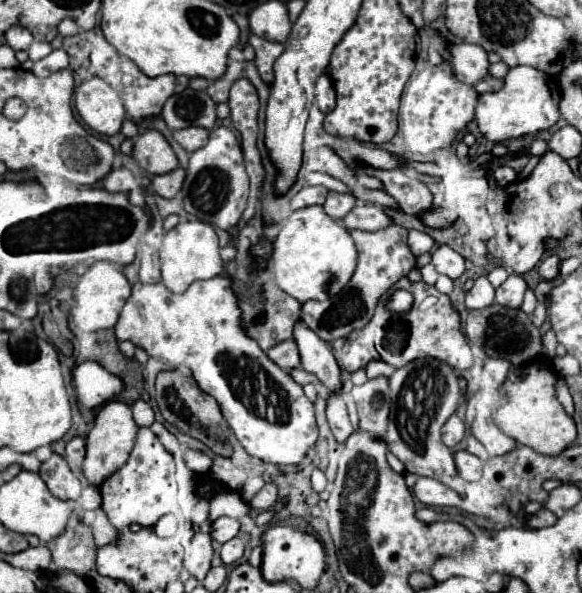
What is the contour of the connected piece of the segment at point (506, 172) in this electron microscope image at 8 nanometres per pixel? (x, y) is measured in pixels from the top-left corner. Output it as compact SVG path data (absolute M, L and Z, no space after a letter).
M503 165L503 167L495 169L495 175L493 175L493 181L495 181L495 191L497 191L497 189L501 189L501 187L509 185L511 181L517 181L517 175L515 175L515 171L513 171L511 167Z

